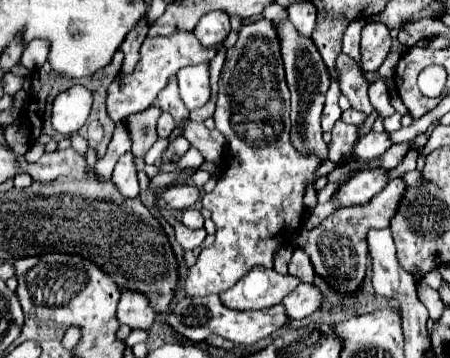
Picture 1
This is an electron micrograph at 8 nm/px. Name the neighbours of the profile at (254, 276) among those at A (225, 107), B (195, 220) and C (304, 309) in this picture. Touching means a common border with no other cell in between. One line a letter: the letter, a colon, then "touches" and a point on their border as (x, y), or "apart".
A: touches (244, 275)
B: apart
C: touches (290, 292)

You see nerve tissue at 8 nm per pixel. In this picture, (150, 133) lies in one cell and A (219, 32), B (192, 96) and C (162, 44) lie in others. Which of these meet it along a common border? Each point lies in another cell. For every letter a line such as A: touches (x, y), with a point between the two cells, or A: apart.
A: apart
B: apart
C: touches (139, 112)

